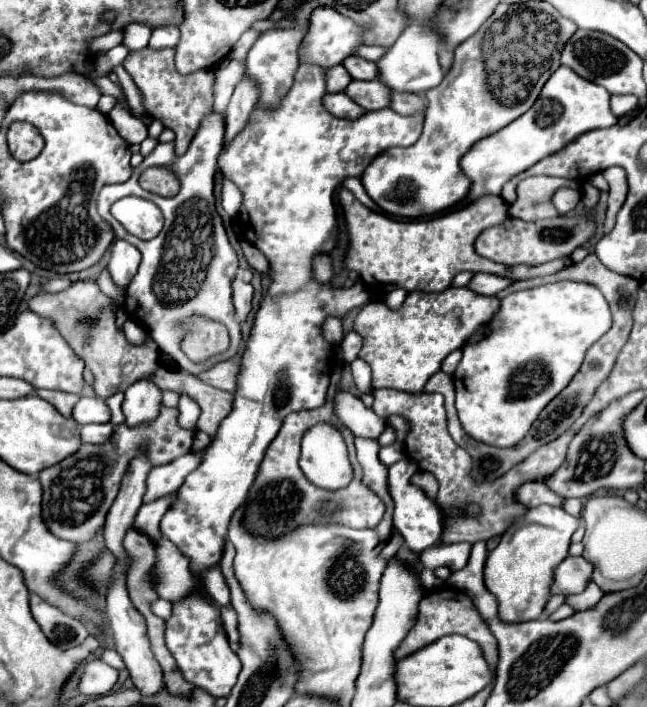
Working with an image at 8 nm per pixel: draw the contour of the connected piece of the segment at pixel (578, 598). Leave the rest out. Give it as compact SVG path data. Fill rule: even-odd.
M591 581L583 593L567 597L567 599L565 599L565 603L569 603L575 611L581 611L581 609L589 609L589 607L593 607L593 605L599 601L599 595L601 595L599 587Z

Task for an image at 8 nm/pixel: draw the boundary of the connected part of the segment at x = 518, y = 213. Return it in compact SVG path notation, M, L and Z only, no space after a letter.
M527 177L517 185L519 199L509 205L509 215L523 221L539 221L557 217L557 209L551 201L553 193L563 187L577 189L582 181L557 177Z

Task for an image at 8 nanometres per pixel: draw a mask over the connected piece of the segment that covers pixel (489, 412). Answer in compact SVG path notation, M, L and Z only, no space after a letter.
M557 281L529 291L517 291L501 299L499 311L489 321L491 333L463 347L463 359L453 375L455 407L465 433L491 447L517 445L543 411L579 371L585 351L611 327L611 311L601 291L591 283Z

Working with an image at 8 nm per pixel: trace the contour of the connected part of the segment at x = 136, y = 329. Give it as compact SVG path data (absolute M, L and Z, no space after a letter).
M129 319L124 323L123 331L127 340L134 345L143 343L146 337L146 331L143 327L141 327L141 325L137 325L137 323Z

